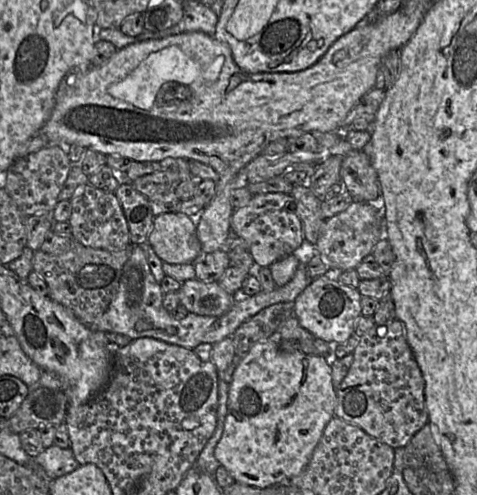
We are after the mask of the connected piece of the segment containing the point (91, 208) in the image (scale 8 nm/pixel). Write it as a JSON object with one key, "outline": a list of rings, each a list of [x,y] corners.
{"outline":[[[84,185],[71,199],[71,215],[68,220],[74,241],[91,248],[118,251],[130,242],[130,231],[123,209],[113,192]]]}

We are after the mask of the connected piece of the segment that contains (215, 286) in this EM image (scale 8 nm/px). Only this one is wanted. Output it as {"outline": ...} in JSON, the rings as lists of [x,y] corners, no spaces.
{"outline":[[[198,279],[187,280],[178,290],[180,305],[189,313],[201,316],[220,317],[227,313],[235,302],[218,282],[205,283]]]}

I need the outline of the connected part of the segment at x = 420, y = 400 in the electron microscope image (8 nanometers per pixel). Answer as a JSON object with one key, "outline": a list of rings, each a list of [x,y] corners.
{"outline":[[[394,319],[386,324],[373,325],[362,337],[353,351],[353,363],[336,390],[335,416],[353,424],[368,435],[394,448],[404,447],[428,422],[424,399],[424,379],[406,339],[402,322]]]}

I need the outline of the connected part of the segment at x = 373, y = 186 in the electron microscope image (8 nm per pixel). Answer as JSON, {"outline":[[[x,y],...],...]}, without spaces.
{"outline":[[[361,150],[346,154],[340,167],[341,183],[355,201],[376,204],[380,195],[377,173],[368,155]]]}

